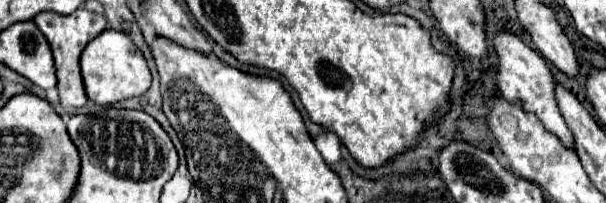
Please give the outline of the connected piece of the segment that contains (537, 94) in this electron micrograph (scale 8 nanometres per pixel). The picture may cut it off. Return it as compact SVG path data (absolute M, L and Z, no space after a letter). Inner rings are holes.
M499 29L497 31L497 37L493 39L493 47L495 47L495 53L499 57L497 87L499 87L501 95L511 103L513 103L513 99L515 101L519 99L523 103L523 109L535 113L541 119L541 123L545 125L545 129L555 133L563 141L565 147L573 147L573 135L567 129L567 125L565 125L565 121L563 121L563 117L559 113L559 107L557 107L557 101L555 101L555 93L553 93L555 79L551 75L545 59L535 49L527 47L521 37L513 35L507 29Z

